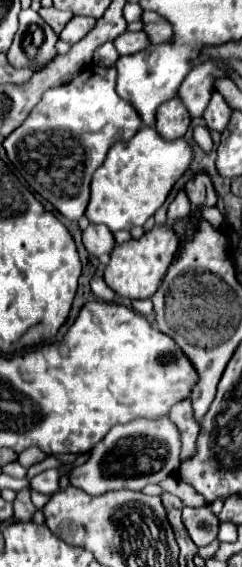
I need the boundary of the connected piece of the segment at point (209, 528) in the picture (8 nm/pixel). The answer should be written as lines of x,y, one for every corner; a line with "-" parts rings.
208,506
184,508
182,522
196,546
210,544
218,534
218,518
210,512

